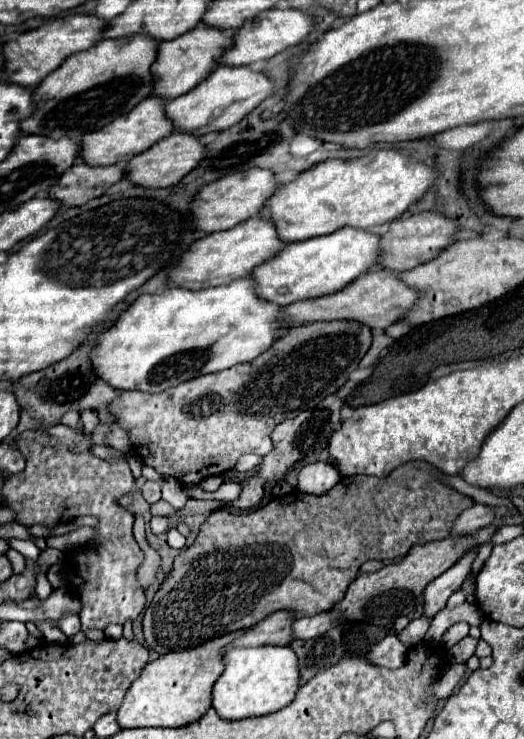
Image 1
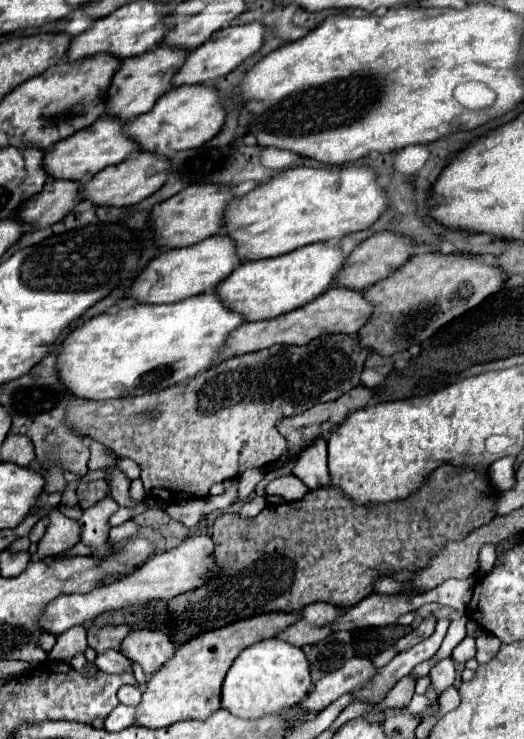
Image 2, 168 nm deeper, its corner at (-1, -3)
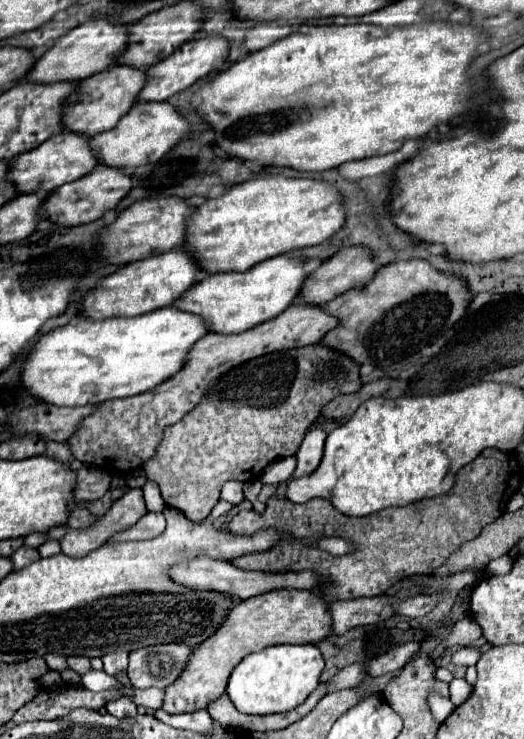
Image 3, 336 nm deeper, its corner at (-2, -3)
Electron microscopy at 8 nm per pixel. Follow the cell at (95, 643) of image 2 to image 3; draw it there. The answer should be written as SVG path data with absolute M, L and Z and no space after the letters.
M127 651L105 653L101 659L103 659L103 669L105 669L109 675L115 675L117 671L125 671L125 669L127 669Z

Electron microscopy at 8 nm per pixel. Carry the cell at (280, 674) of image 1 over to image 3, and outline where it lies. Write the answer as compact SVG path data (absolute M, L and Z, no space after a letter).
M273 645L249 653L231 673L227 695L235 709L245 715L287 713L299 707L317 687L323 671L323 657L315 645Z

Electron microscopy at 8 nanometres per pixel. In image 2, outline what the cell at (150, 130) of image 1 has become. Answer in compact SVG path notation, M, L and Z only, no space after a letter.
M102 117L94 127L86 127L86 131L78 131L78 135L72 135L70 139L62 139L62 143L56 143L46 151L46 171L50 171L50 177L54 179L74 179L76 183L84 183L104 167L124 161L128 155L138 151L138 145L124 135L122 125L124 123L114 117Z

